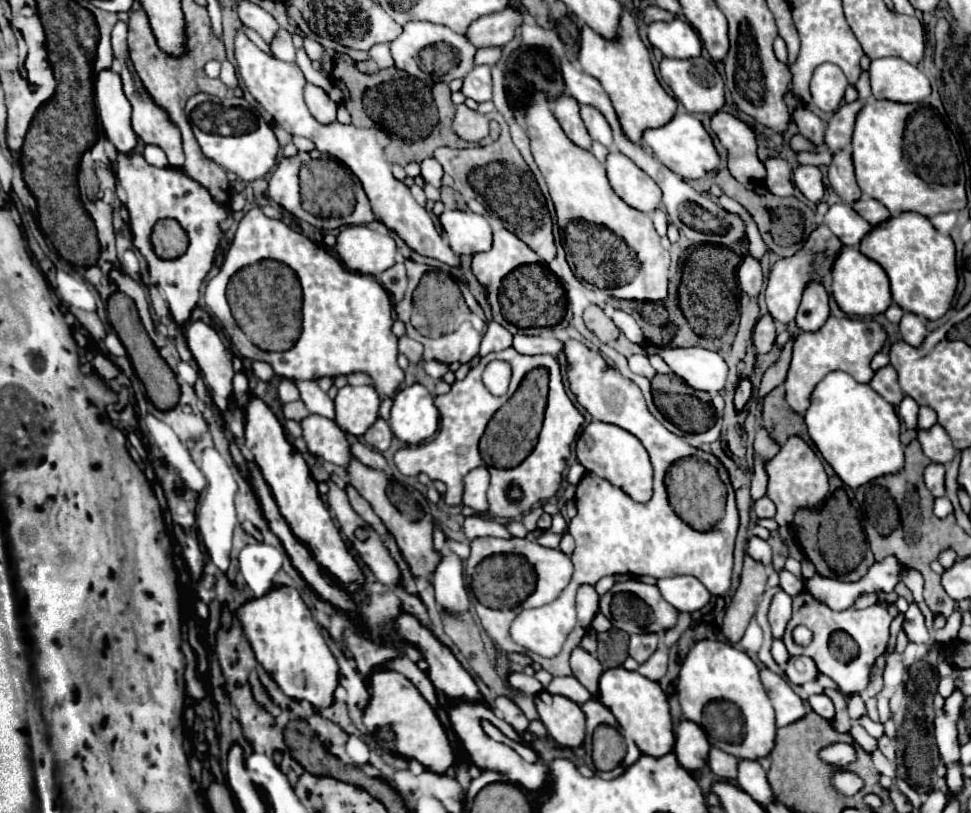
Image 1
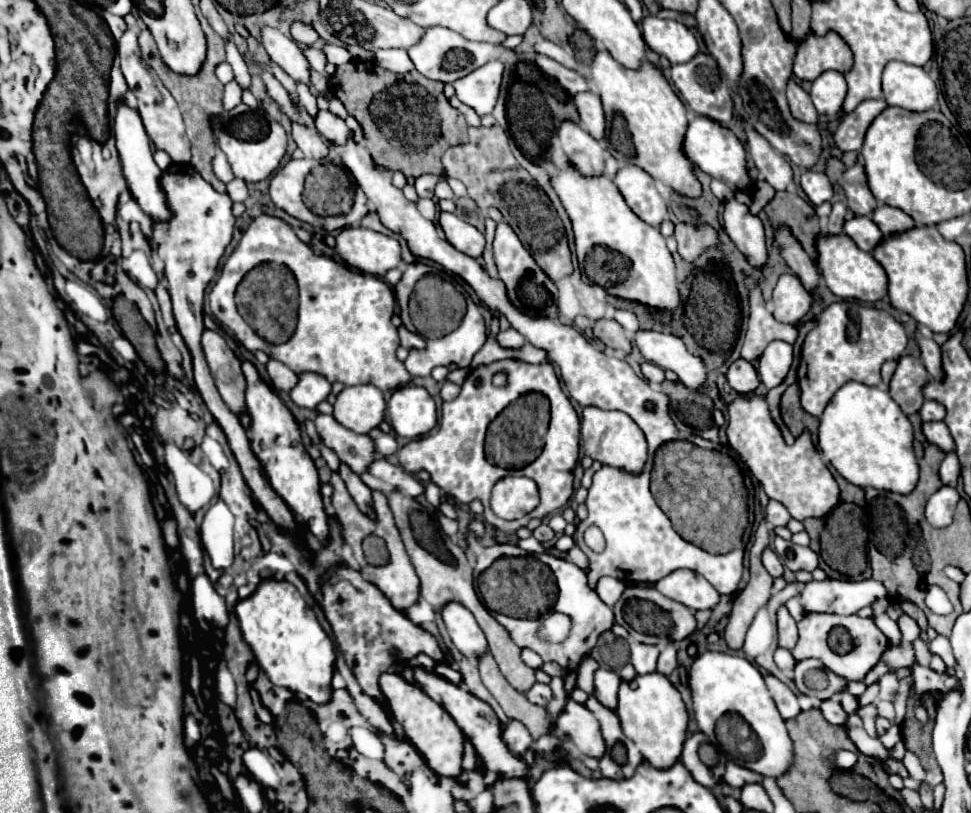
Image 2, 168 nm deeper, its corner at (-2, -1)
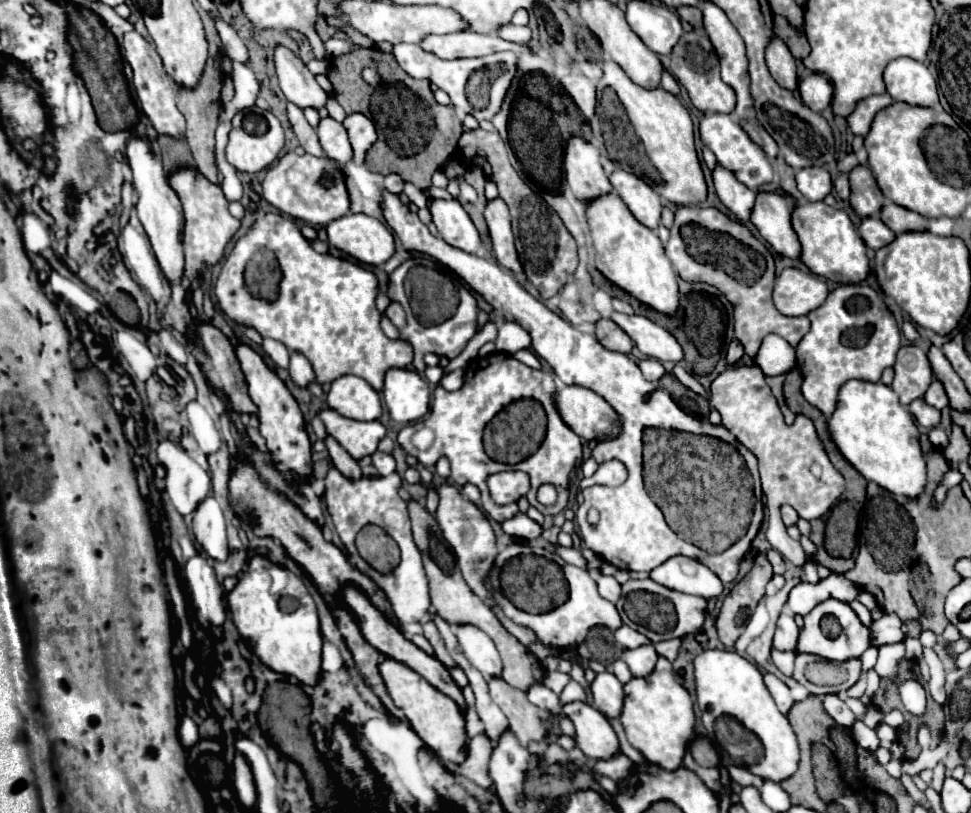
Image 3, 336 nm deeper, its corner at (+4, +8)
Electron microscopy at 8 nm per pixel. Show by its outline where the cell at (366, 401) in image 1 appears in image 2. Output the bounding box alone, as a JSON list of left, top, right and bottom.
[334,385,386,433]

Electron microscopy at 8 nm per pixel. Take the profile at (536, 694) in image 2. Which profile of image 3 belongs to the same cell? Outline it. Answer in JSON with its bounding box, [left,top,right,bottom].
[528,684,562,716]

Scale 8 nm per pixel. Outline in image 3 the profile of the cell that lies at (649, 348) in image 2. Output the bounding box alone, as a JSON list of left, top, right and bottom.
[610,312,682,362]

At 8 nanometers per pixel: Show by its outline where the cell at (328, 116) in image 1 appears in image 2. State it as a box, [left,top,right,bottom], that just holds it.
[316,109,348,143]

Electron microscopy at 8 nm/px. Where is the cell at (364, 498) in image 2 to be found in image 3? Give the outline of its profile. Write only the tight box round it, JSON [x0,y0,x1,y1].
[324,436,362,478]

